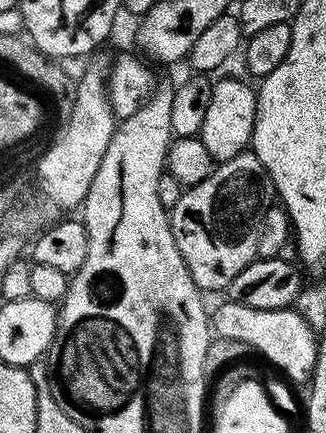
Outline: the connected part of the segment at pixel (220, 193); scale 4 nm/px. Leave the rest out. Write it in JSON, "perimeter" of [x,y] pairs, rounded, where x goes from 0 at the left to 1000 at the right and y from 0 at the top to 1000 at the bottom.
{"perimeter":[[[770,349],[721,358],[709,367],[675,374],[623,423],[577,430],[555,457],[518,492],[518,529],[537,543],[537,561],[549,570],[549,589],[586,626],[586,644],[598,644],[604,665],[632,679],[699,670],[709,644],[745,626],[776,603],[791,600],[788,564],[801,508],[816,487],[844,469],[837,416],[822,395],[794,376],[794,367]]]}

